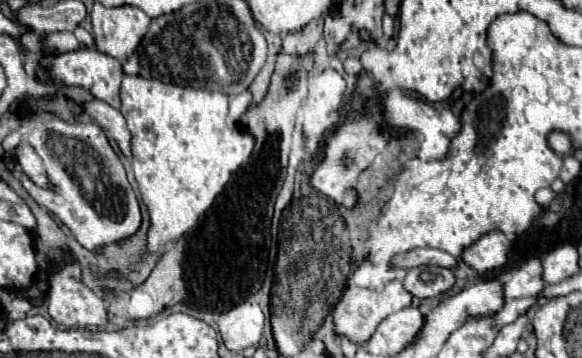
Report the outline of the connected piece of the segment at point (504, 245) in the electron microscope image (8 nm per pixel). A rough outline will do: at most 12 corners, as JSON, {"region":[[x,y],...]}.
{"region":[[490,231],[462,251],[462,261],[478,273],[508,261],[510,241]]}

